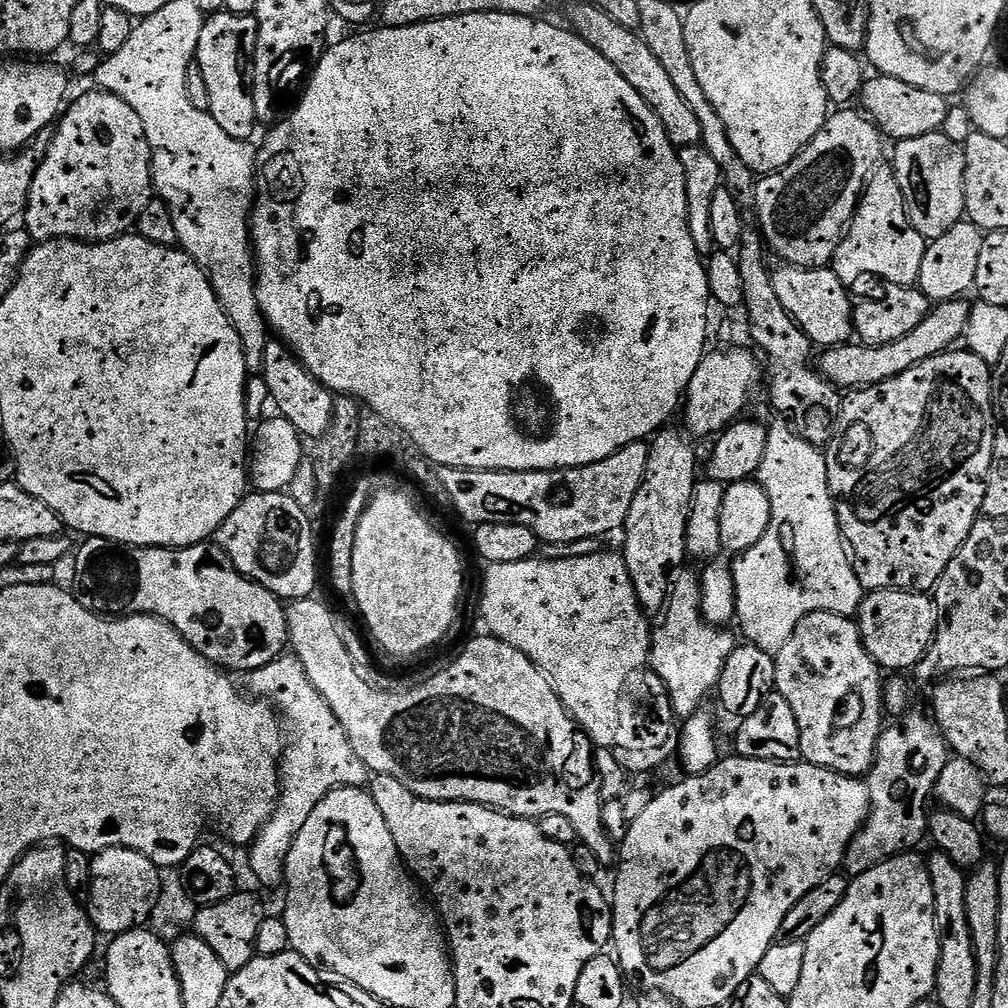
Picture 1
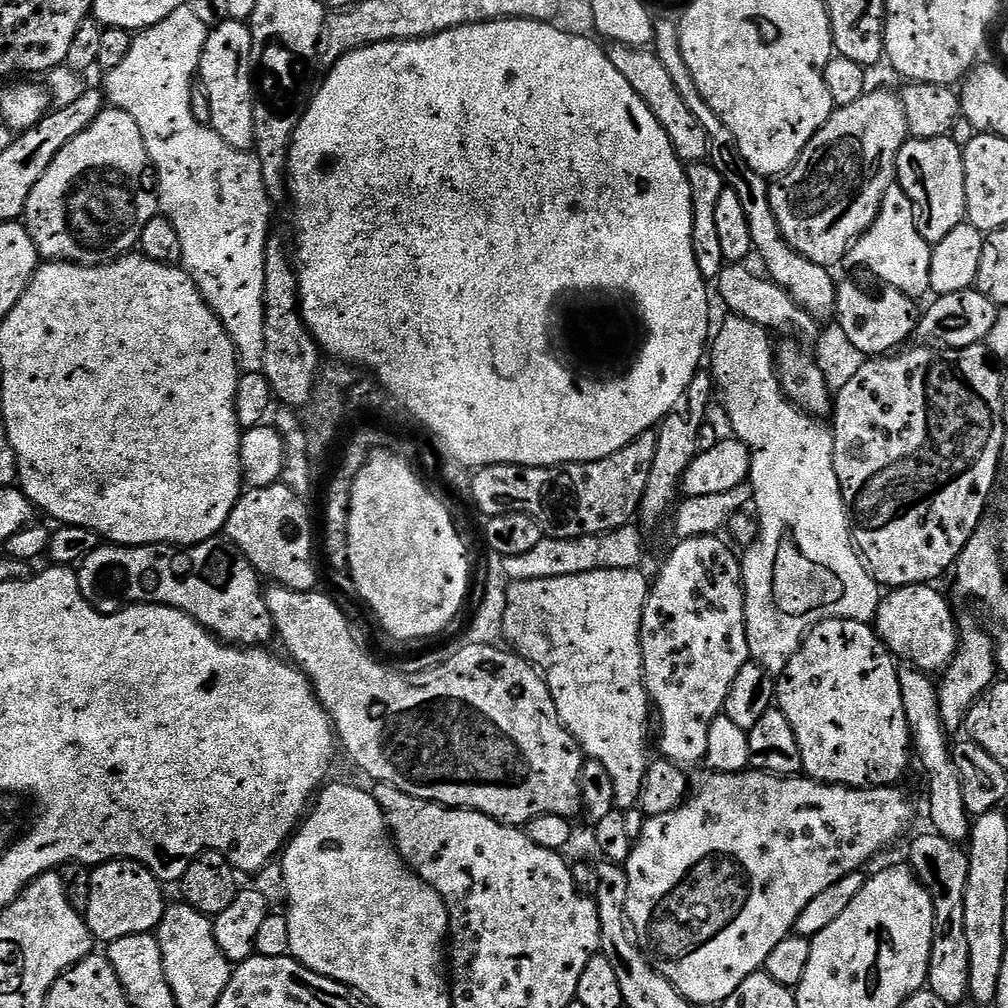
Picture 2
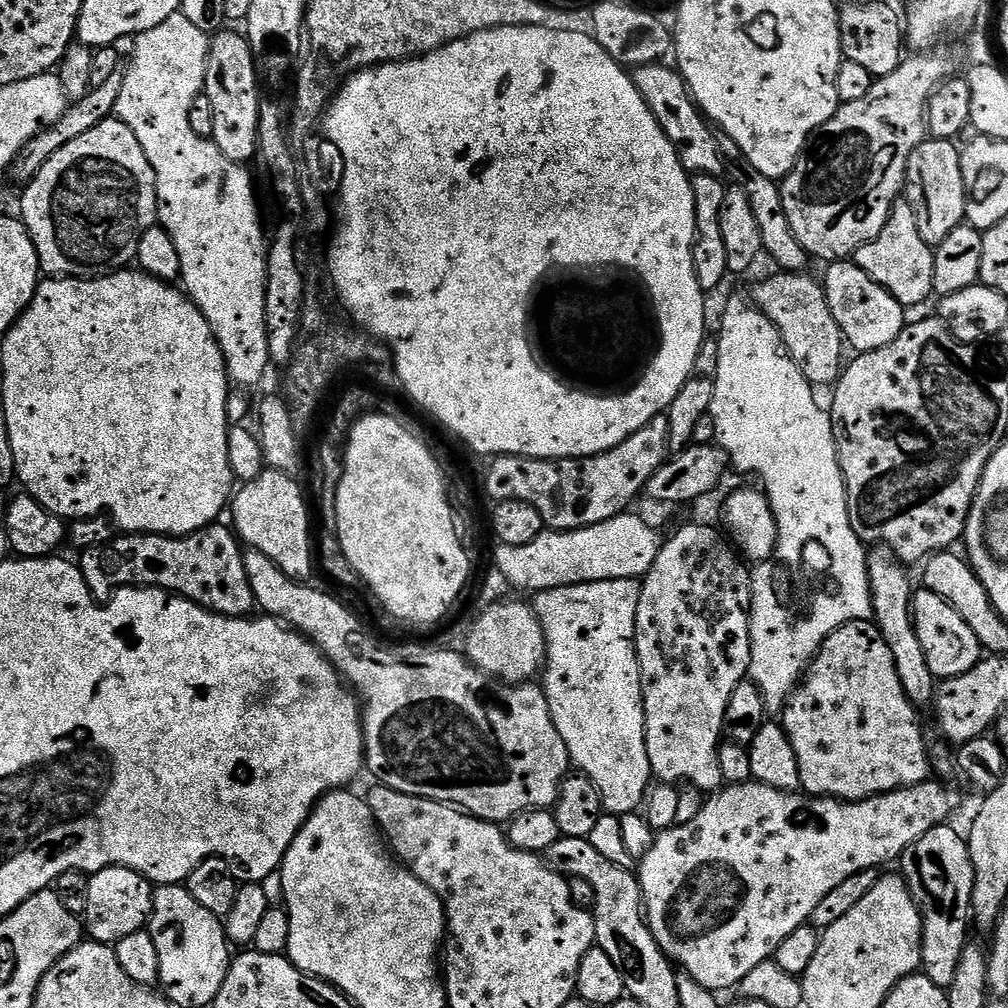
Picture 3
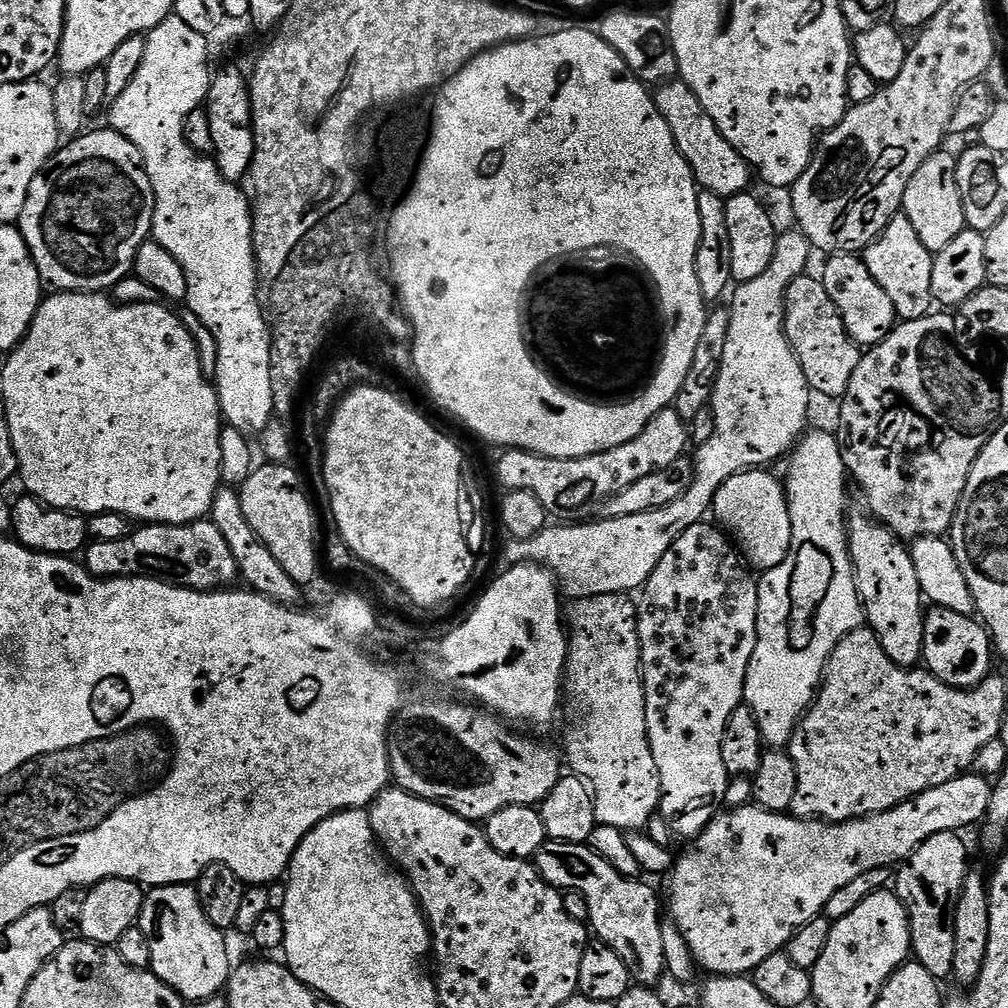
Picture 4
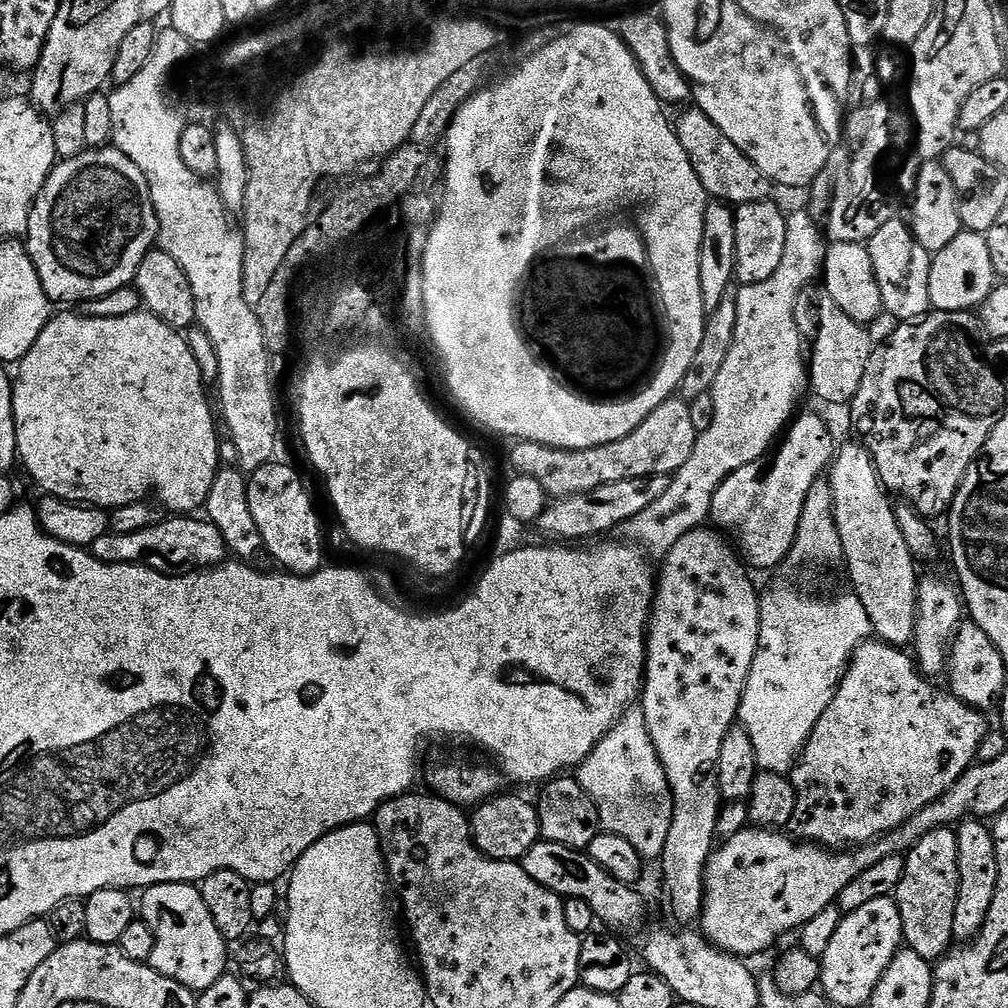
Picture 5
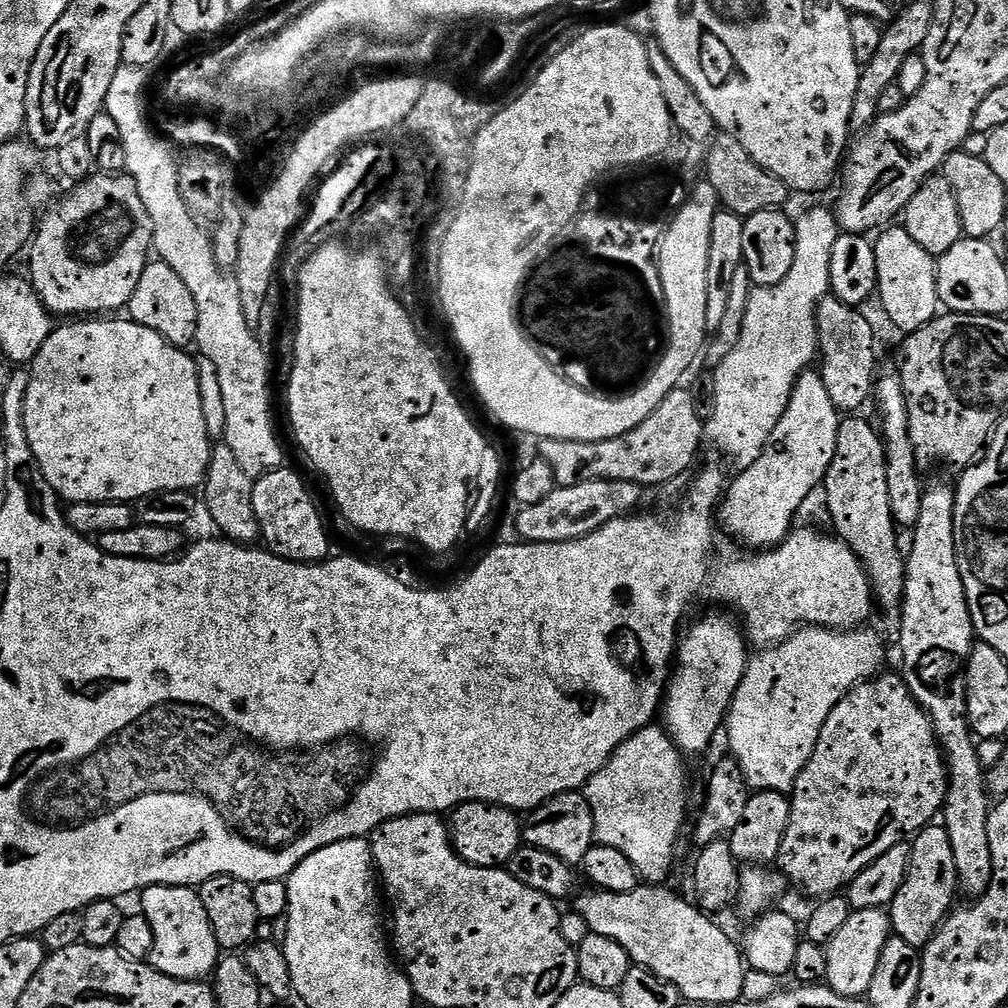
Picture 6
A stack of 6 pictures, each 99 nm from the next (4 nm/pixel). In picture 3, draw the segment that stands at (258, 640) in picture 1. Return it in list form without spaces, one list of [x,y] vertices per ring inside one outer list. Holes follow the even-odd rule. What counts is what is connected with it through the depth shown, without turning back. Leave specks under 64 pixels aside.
[[[209,524],[190,536],[120,534],[104,548],[79,553],[78,567],[97,602],[111,600],[118,588],[162,588],[193,600],[209,612],[244,618],[256,608],[254,590],[250,590],[250,578],[246,578],[241,541],[231,527],[222,525]]]

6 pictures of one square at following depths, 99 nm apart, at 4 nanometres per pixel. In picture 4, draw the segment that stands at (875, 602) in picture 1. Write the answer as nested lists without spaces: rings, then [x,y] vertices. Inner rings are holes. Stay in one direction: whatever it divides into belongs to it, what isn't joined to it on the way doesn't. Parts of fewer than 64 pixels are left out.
[[[929,607],[924,614],[924,659],[927,671],[951,688],[976,688],[993,671],[994,645],[988,629],[979,619],[963,616],[949,608]]]

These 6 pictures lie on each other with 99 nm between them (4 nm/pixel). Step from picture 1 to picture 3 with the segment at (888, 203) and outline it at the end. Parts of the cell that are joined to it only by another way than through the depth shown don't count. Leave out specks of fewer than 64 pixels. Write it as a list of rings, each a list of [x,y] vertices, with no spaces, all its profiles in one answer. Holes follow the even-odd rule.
[[[903,198],[893,204],[886,226],[882,226],[878,238],[863,244],[854,254],[854,263],[866,274],[870,274],[874,282],[878,282],[908,310],[926,303],[928,295],[933,295],[935,261],[933,245],[922,242],[922,234],[918,234],[918,222],[914,219],[914,210]]]

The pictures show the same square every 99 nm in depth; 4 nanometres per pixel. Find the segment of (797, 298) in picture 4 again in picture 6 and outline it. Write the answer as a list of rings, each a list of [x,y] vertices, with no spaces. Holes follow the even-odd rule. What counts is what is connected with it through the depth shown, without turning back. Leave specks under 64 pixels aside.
[[[829,294],[820,300],[820,304],[816,308],[816,328],[820,363],[822,362],[820,373],[826,391],[840,412],[846,414],[857,413],[854,411],[860,409],[867,399],[868,401],[871,399],[876,381],[874,370],[878,353],[874,348],[871,327],[869,327],[869,323],[864,319],[859,309],[856,309],[853,305],[844,304],[840,299]]]

